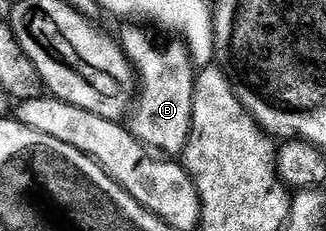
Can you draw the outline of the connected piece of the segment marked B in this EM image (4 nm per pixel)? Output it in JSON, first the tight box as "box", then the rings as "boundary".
{"box":[118,22,196,157],"boundary":[[[126,22],[118,41],[123,54],[129,58],[131,67],[140,75],[140,104],[136,106],[136,113],[140,120],[136,122],[136,131],[131,133],[143,144],[147,142],[158,144],[158,152],[167,157],[179,157],[189,138],[191,130],[193,92],[195,90],[196,76],[190,66],[189,49],[180,42],[170,45],[165,51],[158,51],[156,56],[150,46],[149,38],[138,34],[137,25]]]}

